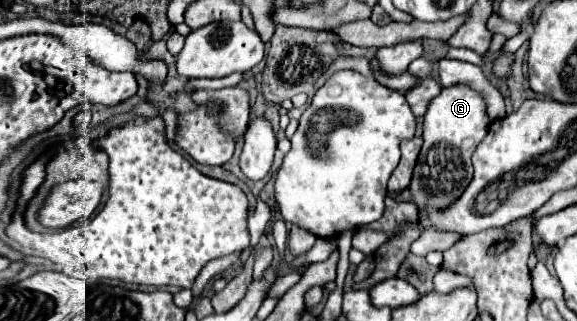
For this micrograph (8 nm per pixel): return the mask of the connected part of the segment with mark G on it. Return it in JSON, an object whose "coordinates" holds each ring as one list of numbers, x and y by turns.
{"coordinates":[[465,83,443,87,441,93,429,101,423,123,423,147,409,185,417,207,423,207,423,203,429,207,447,207,447,203,453,203,465,191,473,177,471,155,487,135,489,125,491,119,483,95]]}

